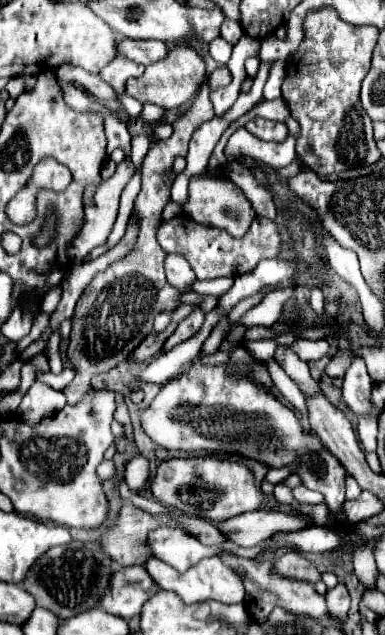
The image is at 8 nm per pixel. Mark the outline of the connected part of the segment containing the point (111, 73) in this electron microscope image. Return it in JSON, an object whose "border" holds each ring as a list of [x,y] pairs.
{"border":[[[114,59],[108,67],[104,67],[104,71],[98,73],[102,81],[106,81],[114,91],[122,93],[124,91],[124,85],[130,77],[140,77],[142,75],[142,67],[140,65],[134,65],[132,61],[128,59]]]}

